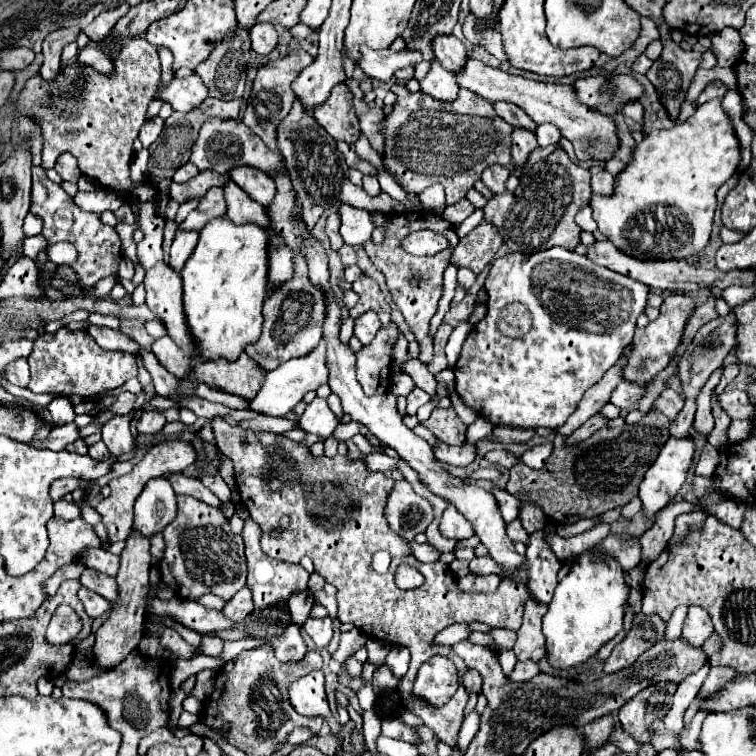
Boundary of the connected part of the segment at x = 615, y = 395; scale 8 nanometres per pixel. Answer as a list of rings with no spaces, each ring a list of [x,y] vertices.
[[[624,380],[622,384],[618,384],[618,388],[612,392],[612,404],[616,404],[616,406],[620,406],[622,410],[628,410],[630,406],[636,406],[642,398],[644,398],[644,394],[646,394],[648,390],[646,388],[640,388],[638,384],[628,384],[628,380]]]

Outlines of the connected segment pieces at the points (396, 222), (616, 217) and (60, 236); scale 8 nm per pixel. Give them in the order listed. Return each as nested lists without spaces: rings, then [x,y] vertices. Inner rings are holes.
[[[374,212],[372,220],[376,226],[380,226],[382,222],[388,222],[388,234],[386,240],[376,246],[372,240],[364,242],[364,250],[368,254],[368,258],[372,260],[372,264],[386,276],[386,284],[388,290],[392,294],[394,304],[398,306],[398,310],[404,314],[410,330],[416,334],[416,340],[420,342],[420,360],[422,362],[430,362],[434,354],[434,341],[431,336],[428,336],[428,326],[430,326],[430,318],[436,314],[438,310],[438,302],[442,298],[442,274],[446,270],[448,264],[448,252],[438,254],[438,256],[410,256],[408,252],[404,252],[402,248],[402,240],[404,236],[418,232],[418,230],[434,230],[434,232],[442,232],[450,244],[456,244],[458,236],[452,228],[452,224],[448,224],[444,218],[432,214],[432,212],[402,212],[402,214],[394,214],[390,220],[386,220],[382,214]]]
[[[716,98],[716,100],[710,100],[702,106],[696,108],[696,112],[686,120],[686,122],[680,122],[676,124],[674,128],[670,130],[654,130],[650,132],[638,146],[636,146],[636,152],[634,152],[634,160],[624,168],[624,172],[616,178],[616,188],[614,188],[614,194],[612,196],[592,196],[590,200],[590,206],[594,208],[594,220],[598,222],[598,230],[610,240],[614,242],[624,254],[628,256],[636,256],[640,260],[688,260],[692,256],[696,256],[702,248],[706,248],[706,244],[710,242],[710,234],[712,234],[712,218],[714,218],[714,212],[716,212],[716,190],[732,178],[732,174],[738,170],[738,164],[740,164],[740,142],[738,142],[738,136],[734,132],[734,124],[732,124],[732,118],[728,116],[728,112],[724,112],[722,108],[722,98]]]
[[[32,166],[32,206],[30,206],[30,212],[44,220],[42,236],[48,240],[48,246],[52,246],[54,242],[62,242],[62,240],[72,242],[76,246],[78,260],[72,264],[72,268],[76,270],[82,288],[90,288],[98,280],[118,272],[122,252],[121,239],[115,229],[108,224],[102,224],[98,214],[80,210],[72,202],[72,198],[60,188],[60,184],[50,182],[46,178],[46,170],[42,166]]]

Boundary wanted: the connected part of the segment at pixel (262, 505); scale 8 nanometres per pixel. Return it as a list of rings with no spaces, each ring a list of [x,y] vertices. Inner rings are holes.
[[[214,416],[210,424],[214,428],[220,452],[230,456],[234,462],[240,500],[262,530],[262,552],[276,560],[294,564],[308,556],[314,562],[314,570],[328,584],[338,588],[336,600],[340,622],[352,622],[368,638],[384,644],[406,646],[412,654],[410,670],[398,684],[404,708],[422,718],[422,722],[436,732],[438,740],[446,742],[448,746],[456,746],[458,730],[462,726],[462,710],[468,702],[464,686],[460,684],[444,708],[432,708],[432,704],[424,704],[424,700],[412,696],[416,672],[424,660],[438,654],[450,658],[458,668],[458,676],[462,676],[466,672],[466,664],[452,654],[452,648],[432,646],[434,636],[450,624],[472,620],[494,628],[518,630],[522,624],[524,602],[528,600],[526,586],[502,578],[498,590],[492,594],[466,594],[458,590],[456,578],[450,570],[446,570],[446,564],[418,562],[410,554],[406,542],[392,532],[384,520],[384,506],[394,480],[386,478],[382,472],[368,472],[364,460],[350,460],[348,454],[316,458],[302,442],[288,440],[282,434],[248,430],[226,422],[222,416]],[[284,514],[292,518],[290,528],[284,530],[278,540],[274,540],[270,538],[270,530],[278,526],[278,520]],[[378,550],[386,550],[392,556],[390,570],[386,574],[376,574],[370,564],[374,552]],[[400,564],[414,566],[426,578],[426,582],[412,590],[398,588],[396,570]]]

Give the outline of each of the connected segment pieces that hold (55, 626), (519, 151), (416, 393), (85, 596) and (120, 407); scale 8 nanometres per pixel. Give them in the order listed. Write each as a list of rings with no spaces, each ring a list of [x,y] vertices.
[[[58,606],[48,626],[48,642],[68,644],[78,636],[80,630],[82,630],[82,620],[76,616],[76,612],[70,606]]]
[[[514,128],[514,132],[512,132],[512,160],[516,164],[522,164],[536,146],[538,144],[536,144],[534,132],[526,132],[524,128]]]
[[[414,388],[414,390],[408,394],[408,408],[406,408],[406,412],[408,412],[408,414],[416,414],[416,410],[418,410],[420,406],[424,406],[426,402],[430,402],[430,396],[428,396],[424,390]]]
[[[80,588],[80,590],[78,590],[78,598],[80,598],[80,602],[84,604],[86,614],[92,616],[92,618],[102,616],[104,612],[108,612],[108,610],[112,608],[112,604],[108,604],[108,600],[104,600],[102,596],[98,596],[96,592],[86,590],[86,588]]]
[[[122,392],[122,394],[118,394],[118,400],[112,404],[110,410],[116,412],[116,414],[128,414],[132,410],[132,406],[134,406],[134,400],[136,400],[134,394]]]

